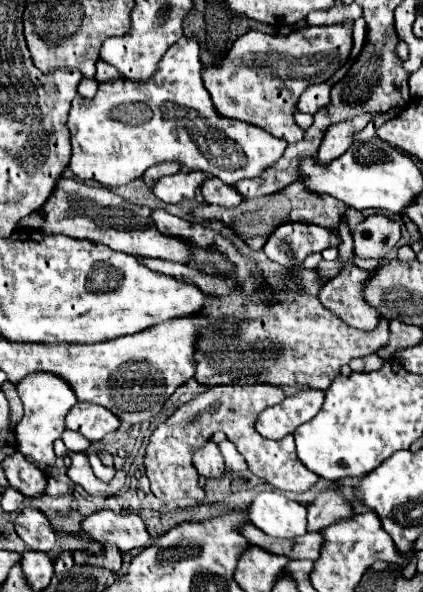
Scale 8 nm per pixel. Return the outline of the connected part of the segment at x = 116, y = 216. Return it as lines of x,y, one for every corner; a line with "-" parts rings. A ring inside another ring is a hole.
59,178
51,196
47,198
47,204
43,206
43,218
45,224
41,226
43,234
65,234
79,240
91,240
97,244
105,244
117,252
133,254
133,256
147,256
147,258
163,258
187,264
189,260
195,262
209,262
215,268
231,270
229,260
215,252
215,250
201,250
195,248
189,242
183,242
181,238
163,236
155,224
149,220
149,208
147,206
135,206
123,198
119,198
115,192
107,188
87,186
83,182
77,182
73,178
-
75,202
75,206
71,206

